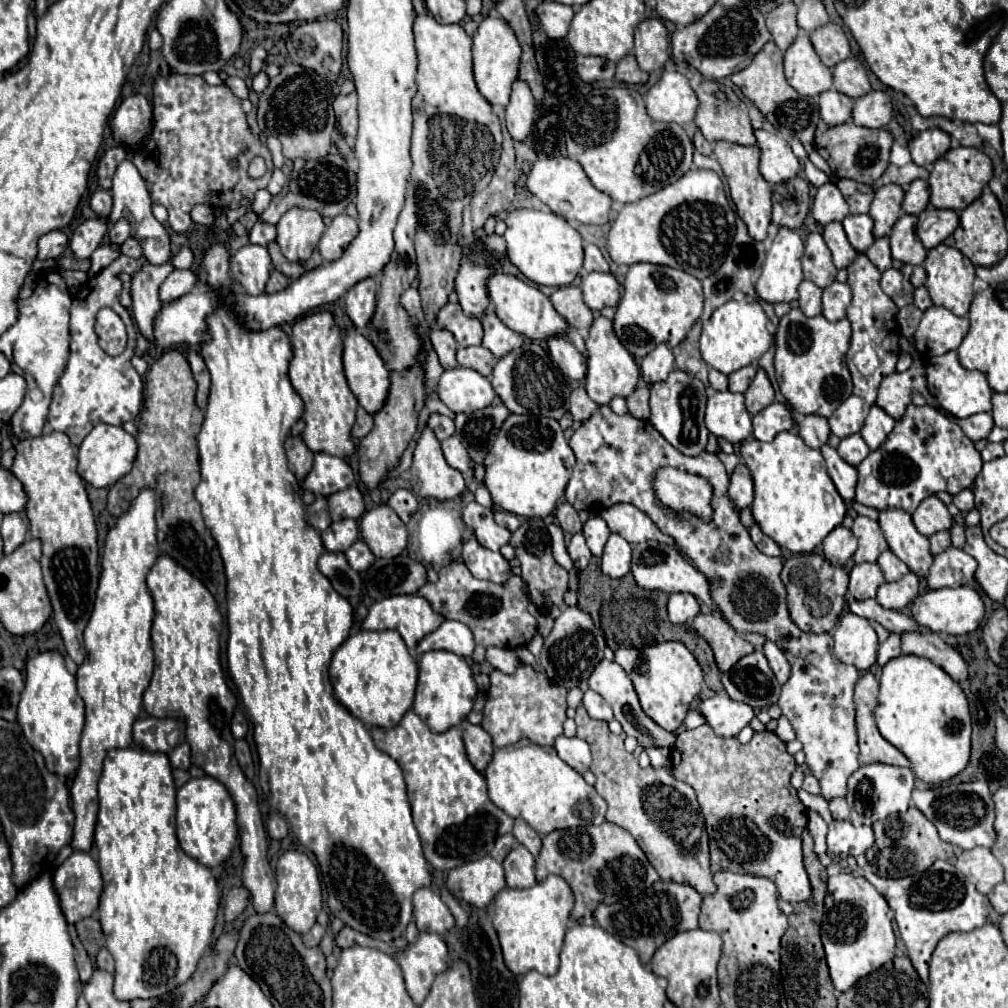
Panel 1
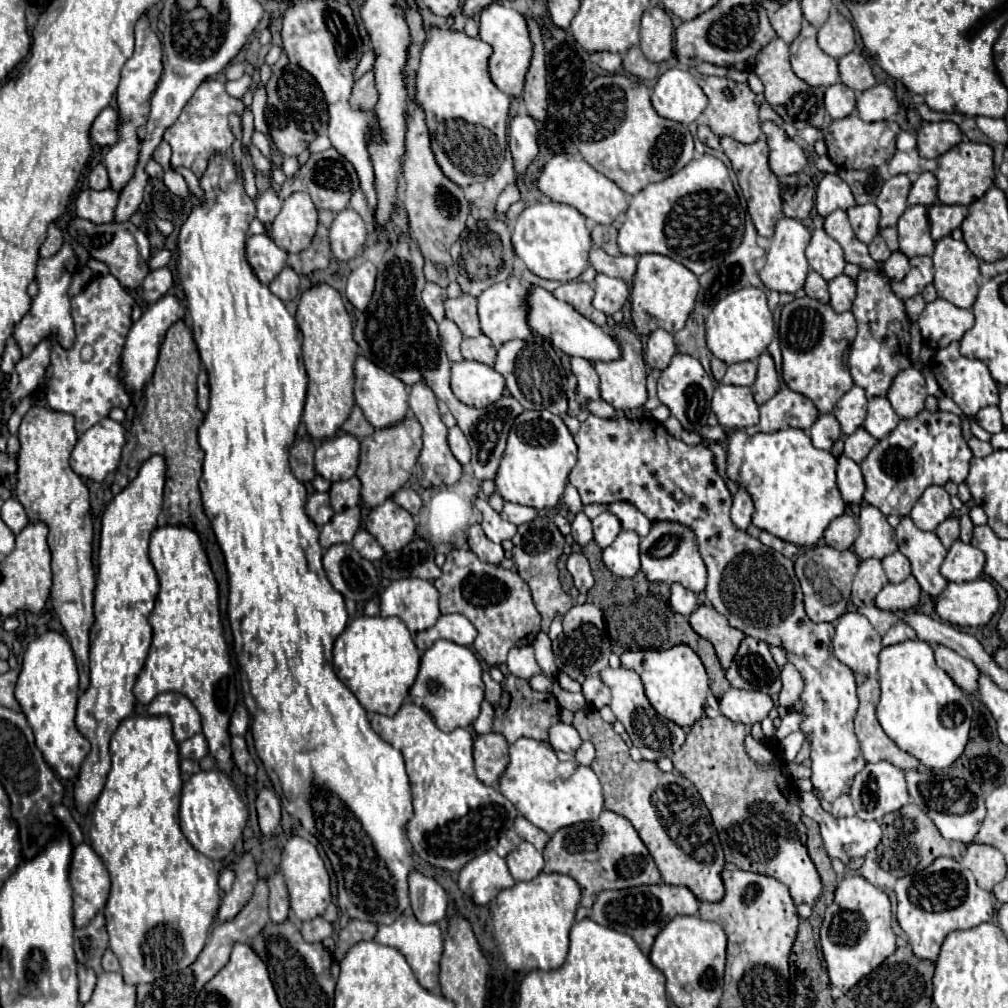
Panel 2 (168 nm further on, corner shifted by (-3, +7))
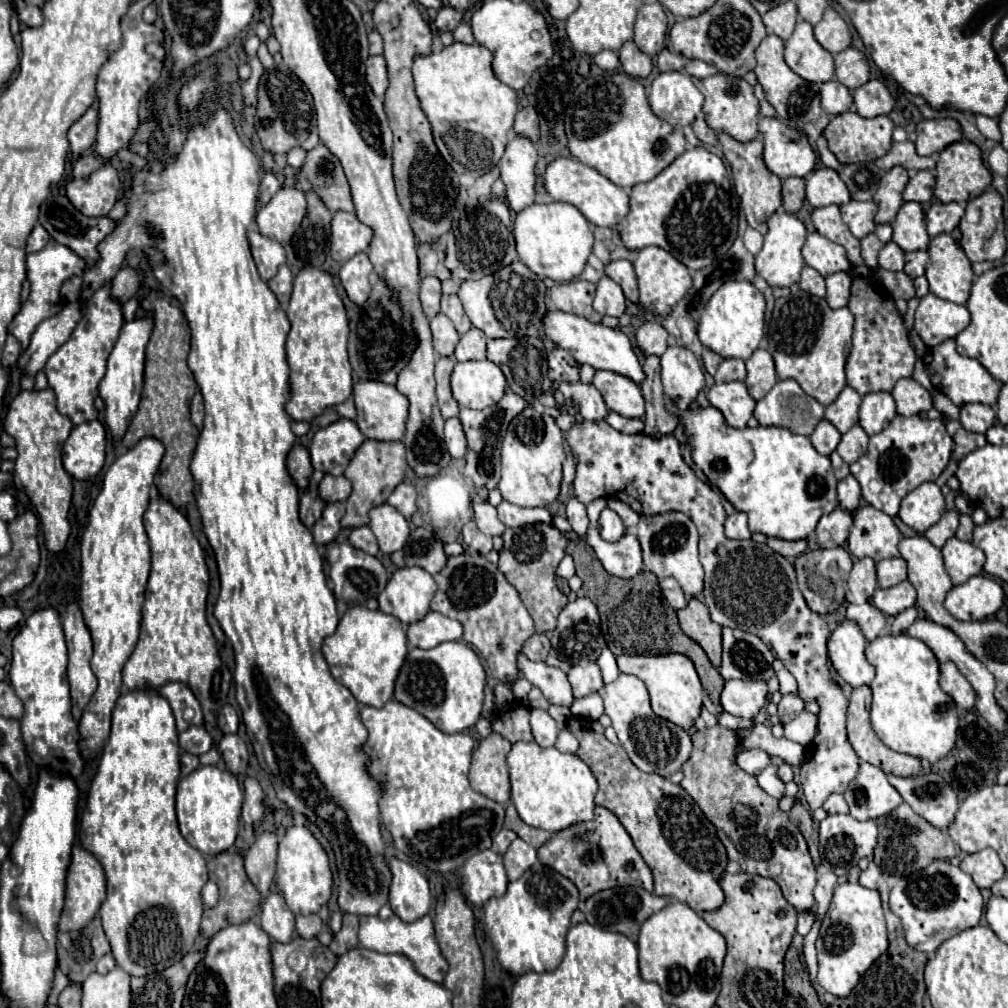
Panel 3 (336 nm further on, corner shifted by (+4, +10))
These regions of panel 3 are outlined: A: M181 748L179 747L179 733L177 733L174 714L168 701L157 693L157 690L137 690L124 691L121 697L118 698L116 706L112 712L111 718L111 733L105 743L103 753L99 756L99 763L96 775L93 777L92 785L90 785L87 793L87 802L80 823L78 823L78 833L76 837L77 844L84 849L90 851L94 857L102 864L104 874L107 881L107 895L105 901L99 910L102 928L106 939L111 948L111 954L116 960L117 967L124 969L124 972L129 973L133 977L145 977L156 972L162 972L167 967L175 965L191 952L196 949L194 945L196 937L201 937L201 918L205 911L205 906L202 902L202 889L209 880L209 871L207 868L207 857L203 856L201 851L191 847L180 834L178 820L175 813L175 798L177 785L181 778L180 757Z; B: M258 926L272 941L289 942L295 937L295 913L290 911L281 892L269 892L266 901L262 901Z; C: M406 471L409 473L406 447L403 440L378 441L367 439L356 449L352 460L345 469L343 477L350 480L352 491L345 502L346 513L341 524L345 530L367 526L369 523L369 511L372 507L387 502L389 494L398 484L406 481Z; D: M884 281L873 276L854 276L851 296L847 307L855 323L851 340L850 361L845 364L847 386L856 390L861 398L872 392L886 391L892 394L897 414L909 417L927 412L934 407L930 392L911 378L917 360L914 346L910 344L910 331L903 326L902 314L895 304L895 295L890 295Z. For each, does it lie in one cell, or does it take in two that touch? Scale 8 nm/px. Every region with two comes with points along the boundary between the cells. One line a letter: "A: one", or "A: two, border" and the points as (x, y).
A: one
B: one
C: one
D: two, border (910, 377), (900, 378), (888, 391)

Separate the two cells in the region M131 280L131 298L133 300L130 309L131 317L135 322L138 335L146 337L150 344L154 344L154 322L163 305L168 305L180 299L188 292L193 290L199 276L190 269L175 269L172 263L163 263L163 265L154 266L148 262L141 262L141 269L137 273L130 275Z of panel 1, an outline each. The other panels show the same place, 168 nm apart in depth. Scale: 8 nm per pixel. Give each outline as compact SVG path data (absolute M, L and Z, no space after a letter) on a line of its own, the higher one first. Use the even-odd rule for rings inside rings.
M142 261L141 269L130 275L133 300L131 317L137 326L138 335L144 335L150 344L155 342L154 322L163 307L159 287L172 271L175 271L175 267L170 262L154 266Z
M175 269L159 287L160 301L168 305L193 290L199 276L190 269Z

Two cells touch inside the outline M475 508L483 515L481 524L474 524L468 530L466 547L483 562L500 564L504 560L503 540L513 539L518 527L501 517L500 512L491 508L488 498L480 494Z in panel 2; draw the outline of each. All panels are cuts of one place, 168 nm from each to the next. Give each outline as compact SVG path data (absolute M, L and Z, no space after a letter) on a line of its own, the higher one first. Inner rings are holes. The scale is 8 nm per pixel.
M480 494L476 498L475 508L483 515L481 527L485 532L487 538L493 542L501 545L503 540L513 539L518 527L512 522L508 522L501 517L500 512L496 512L491 508L488 498Z
M480 524L471 526L466 538L469 538L469 544L466 544L466 547L473 551L483 562L499 565L504 560L502 546L489 540Z

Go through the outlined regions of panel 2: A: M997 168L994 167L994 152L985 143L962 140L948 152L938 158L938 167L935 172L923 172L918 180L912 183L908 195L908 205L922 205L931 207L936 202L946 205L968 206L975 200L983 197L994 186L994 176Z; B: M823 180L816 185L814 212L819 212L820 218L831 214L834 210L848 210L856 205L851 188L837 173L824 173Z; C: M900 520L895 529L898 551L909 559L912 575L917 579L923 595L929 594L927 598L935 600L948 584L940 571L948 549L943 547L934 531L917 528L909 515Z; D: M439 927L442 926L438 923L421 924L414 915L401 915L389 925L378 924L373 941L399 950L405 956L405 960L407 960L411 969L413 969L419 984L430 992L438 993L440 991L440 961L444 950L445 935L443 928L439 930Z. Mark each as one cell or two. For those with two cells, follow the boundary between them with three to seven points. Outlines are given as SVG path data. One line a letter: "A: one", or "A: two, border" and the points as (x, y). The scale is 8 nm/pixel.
A: two, border (935, 172), (937, 187), (938, 201)
B: one
C: one
D: one

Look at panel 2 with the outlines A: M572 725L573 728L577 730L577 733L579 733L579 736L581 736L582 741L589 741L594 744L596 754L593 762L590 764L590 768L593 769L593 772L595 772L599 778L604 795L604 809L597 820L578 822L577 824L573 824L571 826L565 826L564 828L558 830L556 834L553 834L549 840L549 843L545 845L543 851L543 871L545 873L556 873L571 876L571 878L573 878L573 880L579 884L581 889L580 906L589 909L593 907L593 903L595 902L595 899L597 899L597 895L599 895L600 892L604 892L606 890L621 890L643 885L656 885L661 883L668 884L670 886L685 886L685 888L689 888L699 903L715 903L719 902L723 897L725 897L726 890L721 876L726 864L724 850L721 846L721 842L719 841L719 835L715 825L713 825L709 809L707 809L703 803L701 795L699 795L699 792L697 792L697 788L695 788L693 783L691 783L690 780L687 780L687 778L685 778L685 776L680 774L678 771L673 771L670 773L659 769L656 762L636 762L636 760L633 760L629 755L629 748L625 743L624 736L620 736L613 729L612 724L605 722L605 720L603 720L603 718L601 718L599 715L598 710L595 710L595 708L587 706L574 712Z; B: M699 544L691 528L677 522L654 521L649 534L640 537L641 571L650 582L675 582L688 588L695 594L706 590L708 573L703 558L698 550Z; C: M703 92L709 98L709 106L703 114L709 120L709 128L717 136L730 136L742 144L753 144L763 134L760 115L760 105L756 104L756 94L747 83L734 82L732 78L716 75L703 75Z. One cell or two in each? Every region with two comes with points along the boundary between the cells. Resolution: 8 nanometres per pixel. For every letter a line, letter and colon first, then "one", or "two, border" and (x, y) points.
A: two, border (604, 809), (610, 809), (619, 813), (631, 824), (652, 858), (662, 882)
B: one
C: one

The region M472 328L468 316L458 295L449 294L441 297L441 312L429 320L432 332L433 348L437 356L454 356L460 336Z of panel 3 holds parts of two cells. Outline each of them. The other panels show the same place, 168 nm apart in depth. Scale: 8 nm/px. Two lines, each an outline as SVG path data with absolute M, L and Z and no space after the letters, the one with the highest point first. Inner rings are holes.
M457 294L442 295L441 313L452 320L453 325L456 326L456 332L460 335L467 333L472 328Z
M438 312L438 315L429 320L429 329L432 332L433 348L437 356L453 358L461 335L456 332L452 320Z

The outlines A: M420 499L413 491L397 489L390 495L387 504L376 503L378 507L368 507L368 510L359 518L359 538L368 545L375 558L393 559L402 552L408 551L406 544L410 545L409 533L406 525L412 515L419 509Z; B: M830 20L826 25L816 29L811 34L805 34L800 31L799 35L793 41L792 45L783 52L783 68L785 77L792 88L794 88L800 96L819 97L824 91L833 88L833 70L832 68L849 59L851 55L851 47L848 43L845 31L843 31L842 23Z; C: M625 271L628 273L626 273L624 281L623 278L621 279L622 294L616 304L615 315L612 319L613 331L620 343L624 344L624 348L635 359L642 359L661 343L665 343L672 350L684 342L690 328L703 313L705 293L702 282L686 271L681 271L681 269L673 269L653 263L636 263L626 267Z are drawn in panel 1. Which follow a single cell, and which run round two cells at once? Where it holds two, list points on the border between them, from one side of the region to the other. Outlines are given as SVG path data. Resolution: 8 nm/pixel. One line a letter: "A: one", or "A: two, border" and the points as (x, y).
A: two, border (387, 503), (396, 514), (406, 524)
B: two, border (809, 34), (808, 37), (813, 50), (831, 69)
C: one

